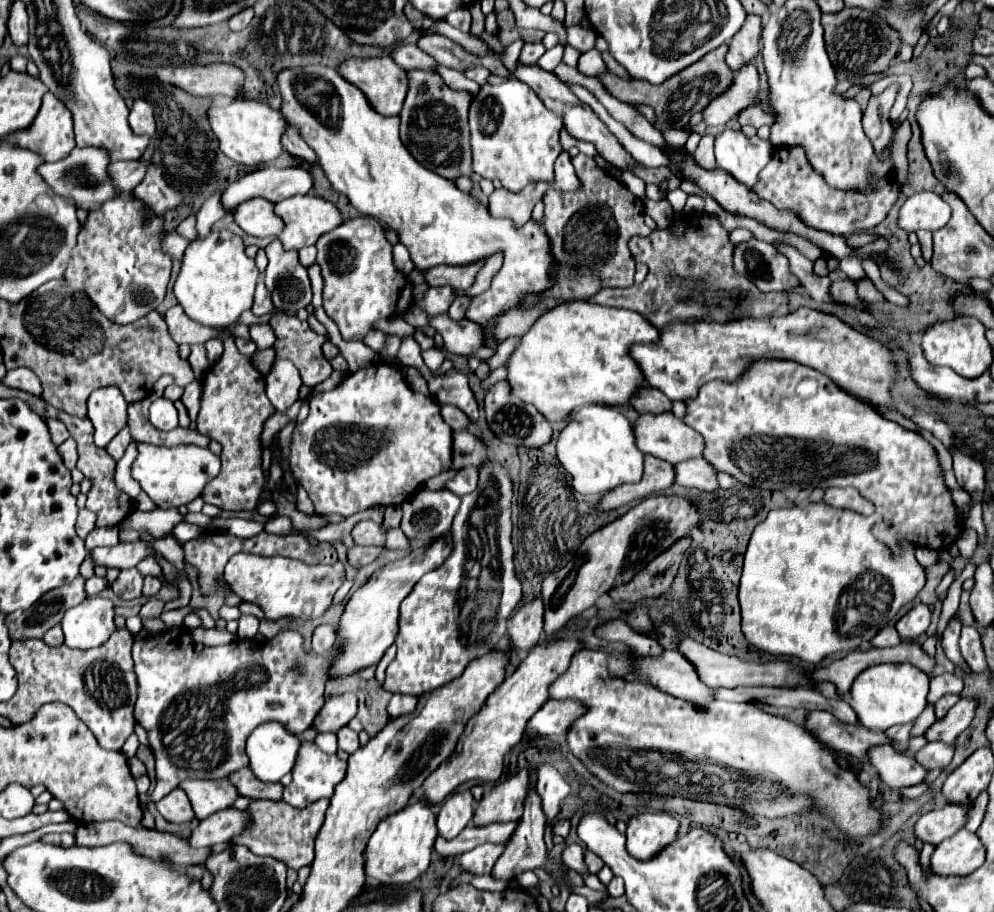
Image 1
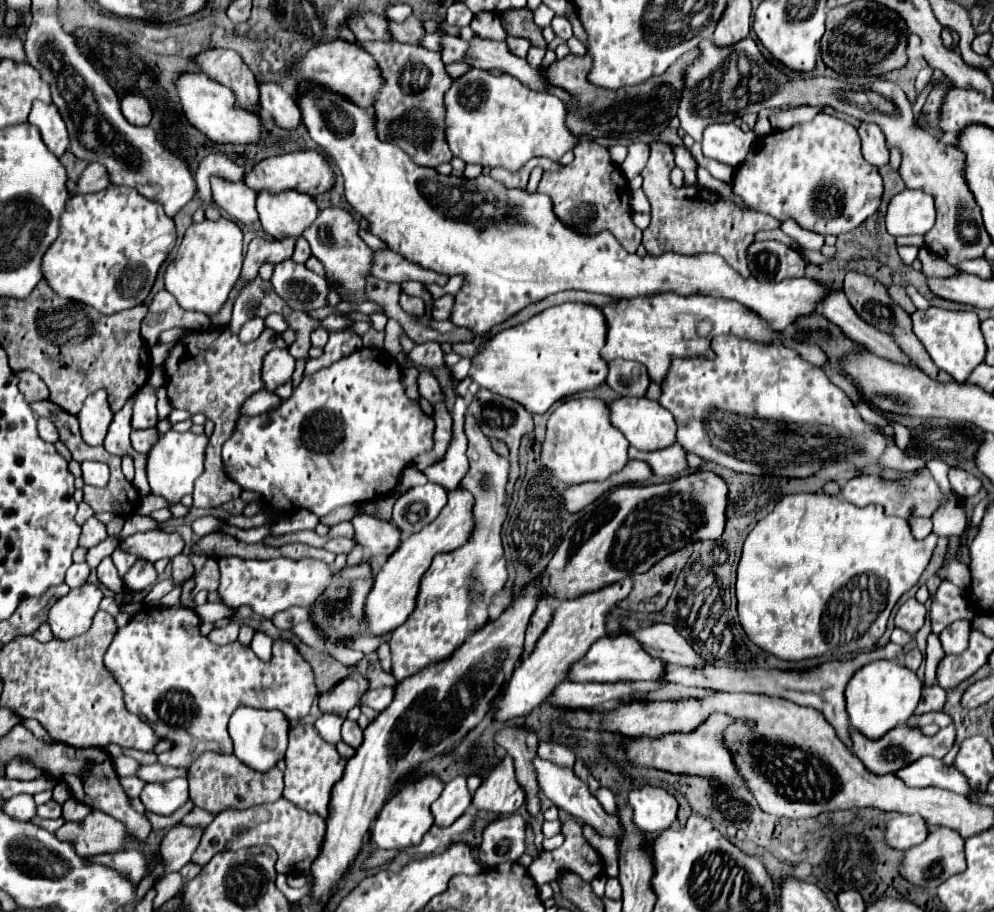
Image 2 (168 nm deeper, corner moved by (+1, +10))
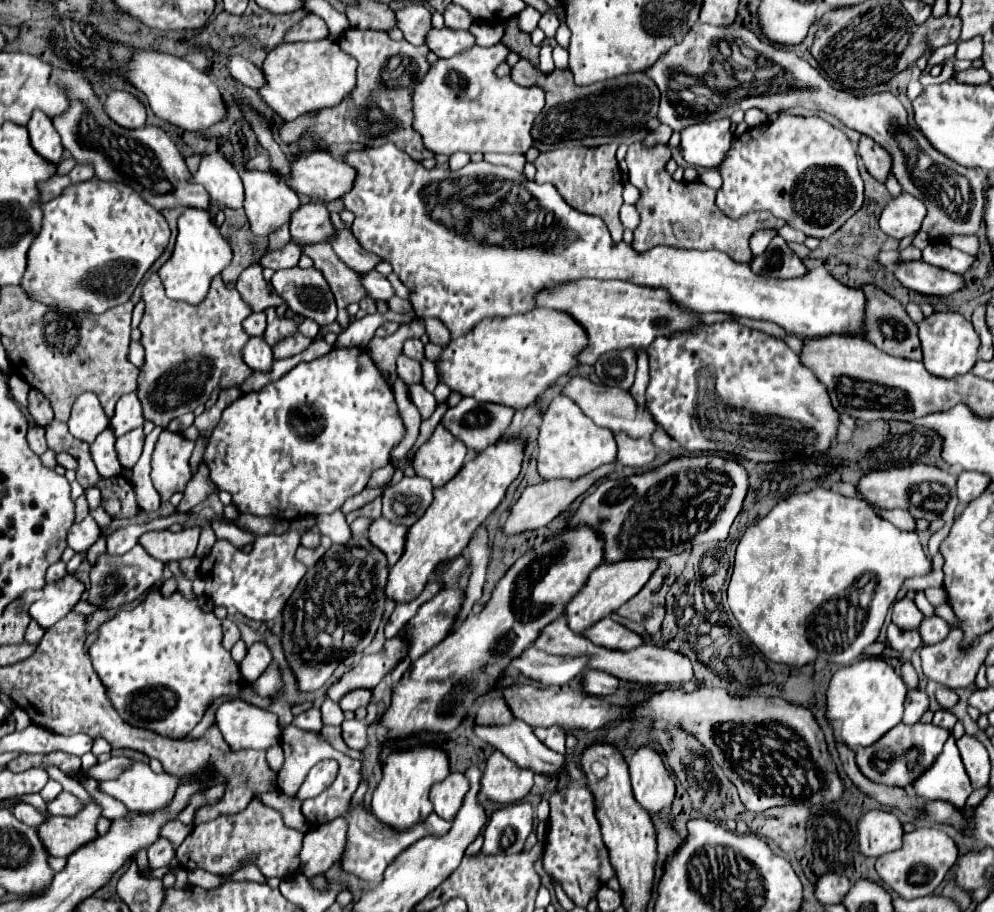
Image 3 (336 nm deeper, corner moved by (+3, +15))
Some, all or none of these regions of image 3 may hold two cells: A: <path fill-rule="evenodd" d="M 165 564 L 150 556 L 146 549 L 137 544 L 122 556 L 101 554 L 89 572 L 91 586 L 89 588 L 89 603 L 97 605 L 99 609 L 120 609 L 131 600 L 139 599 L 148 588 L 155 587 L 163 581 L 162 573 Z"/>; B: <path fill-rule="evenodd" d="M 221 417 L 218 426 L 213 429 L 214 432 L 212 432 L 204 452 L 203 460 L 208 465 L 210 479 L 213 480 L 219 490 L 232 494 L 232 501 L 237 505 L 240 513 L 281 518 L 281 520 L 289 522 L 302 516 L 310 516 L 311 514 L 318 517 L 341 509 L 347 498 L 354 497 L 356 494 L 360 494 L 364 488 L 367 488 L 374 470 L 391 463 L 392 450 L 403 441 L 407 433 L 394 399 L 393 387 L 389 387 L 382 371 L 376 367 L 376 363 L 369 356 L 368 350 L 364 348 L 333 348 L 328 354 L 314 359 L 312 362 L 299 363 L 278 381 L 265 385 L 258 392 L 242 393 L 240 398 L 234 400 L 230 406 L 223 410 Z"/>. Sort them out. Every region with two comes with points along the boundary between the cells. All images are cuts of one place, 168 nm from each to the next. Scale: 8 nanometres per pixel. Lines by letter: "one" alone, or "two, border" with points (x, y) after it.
A: one
B: one

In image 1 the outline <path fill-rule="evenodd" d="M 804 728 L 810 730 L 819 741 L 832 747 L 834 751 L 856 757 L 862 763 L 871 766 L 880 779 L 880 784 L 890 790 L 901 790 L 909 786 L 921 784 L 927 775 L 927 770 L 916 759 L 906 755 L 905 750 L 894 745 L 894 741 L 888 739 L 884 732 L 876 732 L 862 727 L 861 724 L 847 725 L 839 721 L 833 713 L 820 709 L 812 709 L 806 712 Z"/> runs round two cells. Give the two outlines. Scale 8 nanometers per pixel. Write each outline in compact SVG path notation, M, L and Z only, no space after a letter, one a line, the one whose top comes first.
M820 709L806 712L804 728L810 730L819 741L832 747L834 751L856 757L868 764L867 749L884 743L894 744L884 732L876 732L861 724L847 725L839 721L833 713Z
M884 743L870 747L867 749L867 757L867 765L875 770L884 788L899 791L921 784L926 779L928 771L897 745Z

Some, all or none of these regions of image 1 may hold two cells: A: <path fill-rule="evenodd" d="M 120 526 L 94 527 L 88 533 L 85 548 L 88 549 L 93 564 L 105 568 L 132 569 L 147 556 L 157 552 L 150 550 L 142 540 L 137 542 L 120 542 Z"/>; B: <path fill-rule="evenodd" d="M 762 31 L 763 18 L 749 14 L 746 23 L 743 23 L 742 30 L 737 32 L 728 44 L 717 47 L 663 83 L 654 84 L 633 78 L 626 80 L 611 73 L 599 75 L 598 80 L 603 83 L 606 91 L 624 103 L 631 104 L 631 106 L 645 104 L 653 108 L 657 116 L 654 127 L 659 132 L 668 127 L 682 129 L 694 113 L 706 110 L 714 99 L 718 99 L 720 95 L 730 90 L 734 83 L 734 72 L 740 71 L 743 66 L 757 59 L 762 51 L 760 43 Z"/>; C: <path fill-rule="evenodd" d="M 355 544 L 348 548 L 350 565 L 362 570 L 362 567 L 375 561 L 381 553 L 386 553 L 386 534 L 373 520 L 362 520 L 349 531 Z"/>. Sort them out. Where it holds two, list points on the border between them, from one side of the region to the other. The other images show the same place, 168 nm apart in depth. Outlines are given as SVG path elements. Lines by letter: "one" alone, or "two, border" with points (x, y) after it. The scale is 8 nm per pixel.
A: two, border (120, 542), (114, 545), (95, 546), (89, 553)
B: two, border (728, 44), (724, 59), (726, 64), (734, 71)
C: two, border (355, 544), (370, 545), (385, 546)

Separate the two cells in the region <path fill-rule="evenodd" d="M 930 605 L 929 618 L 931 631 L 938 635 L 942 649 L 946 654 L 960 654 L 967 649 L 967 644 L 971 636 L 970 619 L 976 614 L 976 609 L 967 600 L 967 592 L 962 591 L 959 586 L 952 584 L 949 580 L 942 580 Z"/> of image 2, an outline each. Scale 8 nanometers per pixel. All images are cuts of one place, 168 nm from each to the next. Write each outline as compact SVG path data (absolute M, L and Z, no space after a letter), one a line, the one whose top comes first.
M942 580L930 605L929 618L931 631L940 634L946 626L956 620L971 619L976 614L976 609L967 600L967 592L949 580Z
M970 619L956 620L946 626L938 637L946 654L960 654L967 649L971 636Z

